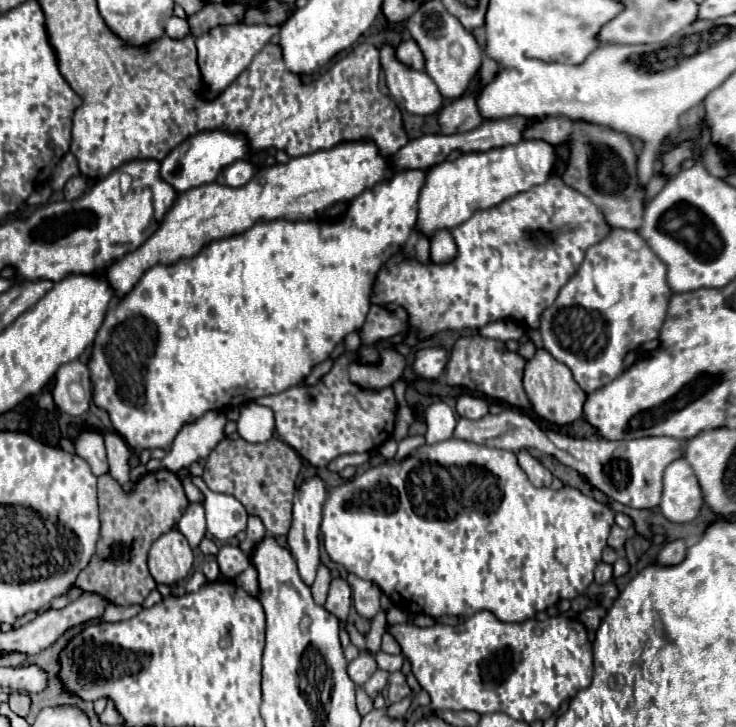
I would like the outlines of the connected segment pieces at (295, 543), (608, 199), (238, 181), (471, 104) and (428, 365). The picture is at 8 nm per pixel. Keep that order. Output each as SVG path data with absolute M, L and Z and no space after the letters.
M310 478L310 480L306 480L306 482L296 490L296 496L294 496L294 516L292 516L292 524L290 524L288 536L286 536L288 550L292 552L292 556L294 556L294 560L296 560L296 566L298 566L298 574L300 574L302 582L308 584L308 586L314 584L316 570L318 570L318 566L322 564L322 562L320 562L320 540L318 540L318 534L320 534L322 504L324 504L324 500L326 500L326 490L324 490L322 480L320 480L320 478Z
M544 116L532 118L532 128L524 128L524 138L544 140L552 146L568 144L570 156L568 166L562 174L564 184L588 196L596 204L596 208L600 208L612 228L638 230L642 226L644 190L638 188L636 178L638 154L634 152L634 146L630 138L624 136L624 132L612 132L612 128L584 120L570 120L568 116Z
M238 160L234 164L230 164L218 178L218 182L228 184L228 186L244 186L248 180L252 180L256 174L256 166L248 160Z
M476 90L446 104L438 114L438 122L442 134L458 134L458 132L468 132L472 128L478 128L484 122L484 118L476 108Z
M442 346L424 348L416 352L414 372L424 378L438 378L446 368L446 350Z

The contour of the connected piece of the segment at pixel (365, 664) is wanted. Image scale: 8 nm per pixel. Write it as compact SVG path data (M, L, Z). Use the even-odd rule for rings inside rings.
M360 652L358 656L356 656L356 660L352 660L352 662L348 662L348 676L350 676L350 680L356 684L356 686L362 686L372 674L374 674L374 670L378 668L378 664L376 664L376 660L374 660L374 656L370 656L370 654L366 654L366 652Z

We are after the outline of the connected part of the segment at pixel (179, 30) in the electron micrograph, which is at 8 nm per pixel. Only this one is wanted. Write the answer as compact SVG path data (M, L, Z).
M172 16L166 24L166 36L170 36L170 38L184 38L188 32L190 32L190 28L188 28L186 20L182 20L182 18Z

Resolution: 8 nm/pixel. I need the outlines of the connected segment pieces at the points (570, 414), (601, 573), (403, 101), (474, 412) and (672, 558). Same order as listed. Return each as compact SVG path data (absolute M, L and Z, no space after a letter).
M538 350L536 356L528 360L524 370L524 388L534 412L556 426L572 424L584 414L582 406L586 400L586 392L572 380L572 372L568 372L568 368L564 368L564 364L560 364L558 360L552 360L552 356L548 356L546 350Z
M600 562L600 564L596 566L596 572L594 572L594 582L596 582L596 584L606 584L606 582L610 582L610 580L612 580L612 566Z
M390 46L380 48L380 62L384 66L386 84L396 104L418 116L430 116L440 110L442 96L426 72L412 70L398 62L394 48Z
M460 396L456 402L456 414L460 418L478 420L478 418L488 414L488 404L476 396Z
M674 540L662 548L662 552L658 554L658 564L660 566L676 566L684 560L684 556L686 556L686 542Z

